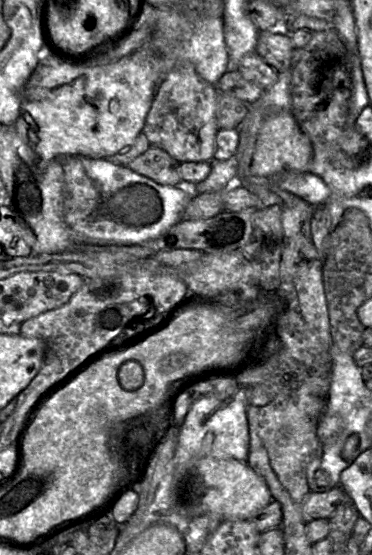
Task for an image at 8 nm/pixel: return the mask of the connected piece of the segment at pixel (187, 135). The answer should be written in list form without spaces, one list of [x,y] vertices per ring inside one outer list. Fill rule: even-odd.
[[[190,62],[178,63],[160,82],[141,133],[146,136],[150,146],[165,150],[179,163],[210,162],[214,156],[216,135],[219,130],[216,120],[218,95],[217,86],[200,77]]]

